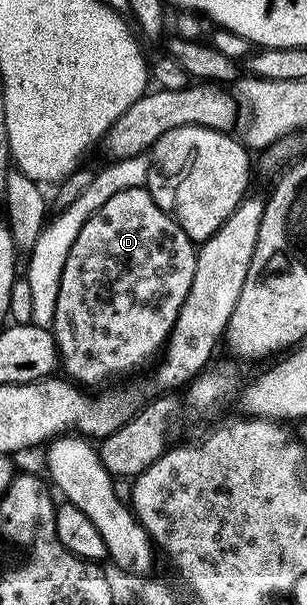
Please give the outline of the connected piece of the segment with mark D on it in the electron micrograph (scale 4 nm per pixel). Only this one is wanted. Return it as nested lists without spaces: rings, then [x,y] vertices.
[[[136,187],[135,189],[123,189],[119,193],[115,193],[115,197],[111,197],[111,201],[104,203],[83,225],[83,229],[79,229],[79,237],[75,237],[75,245],[71,245],[71,249],[67,253],[67,261],[63,265],[59,297],[55,301],[55,317],[51,328],[60,355],[60,370],[72,382],[84,385],[89,389],[97,389],[105,385],[100,385],[100,383],[105,383],[108,379],[115,378],[116,375],[129,375],[132,371],[139,370],[148,359],[154,358],[153,360],[156,360],[159,352],[168,344],[169,334],[173,331],[173,326],[179,317],[179,311],[183,309],[183,303],[187,301],[196,268],[197,247],[193,240],[187,237],[187,233],[183,233],[183,229],[168,211],[165,211],[159,205],[155,205],[148,189]]]

